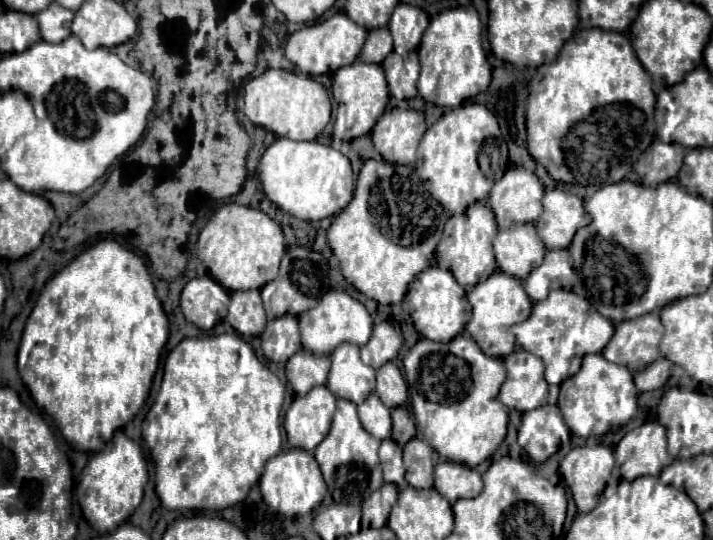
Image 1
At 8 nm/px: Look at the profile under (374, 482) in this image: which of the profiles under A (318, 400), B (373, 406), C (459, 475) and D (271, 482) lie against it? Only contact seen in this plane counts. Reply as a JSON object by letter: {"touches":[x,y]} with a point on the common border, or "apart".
{"A":{"touches":[330,426]},"B":{"touches":[363,426]},"C":"apart","D":{"touches":[320,472]}}

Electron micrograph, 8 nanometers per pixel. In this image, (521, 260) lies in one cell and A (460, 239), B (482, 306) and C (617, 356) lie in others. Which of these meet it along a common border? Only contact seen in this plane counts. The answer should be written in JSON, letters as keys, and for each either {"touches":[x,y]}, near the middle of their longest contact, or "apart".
{"A":{"touches":[491,244]},"B":{"touches":[512,276]},"C":"apart"}

